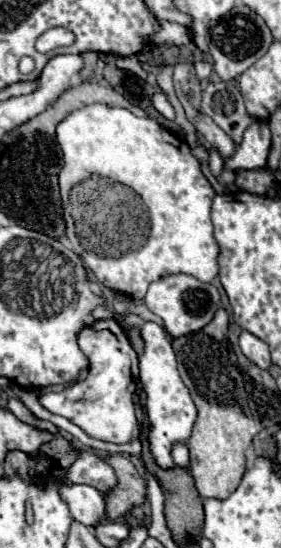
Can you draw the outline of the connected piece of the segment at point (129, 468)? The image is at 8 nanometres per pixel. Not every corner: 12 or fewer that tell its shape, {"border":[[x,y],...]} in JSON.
{"border":[[123,455],[105,457],[119,485],[107,493],[107,519],[141,505],[147,481]]}

